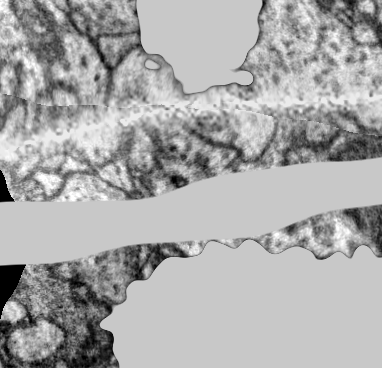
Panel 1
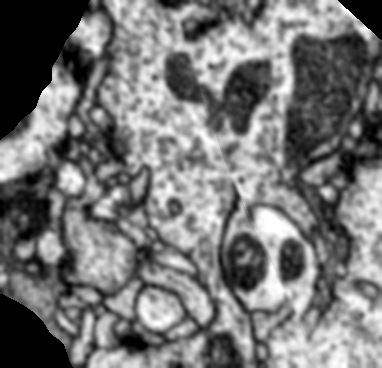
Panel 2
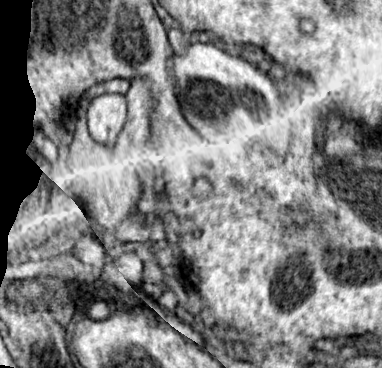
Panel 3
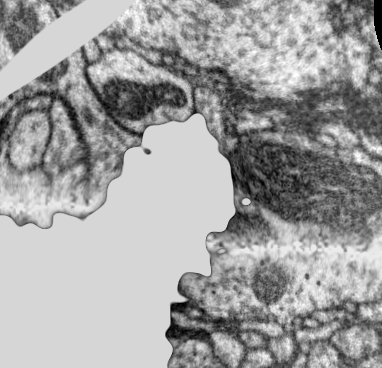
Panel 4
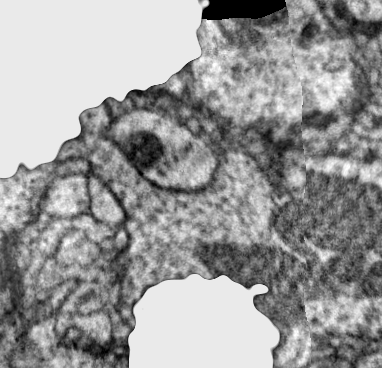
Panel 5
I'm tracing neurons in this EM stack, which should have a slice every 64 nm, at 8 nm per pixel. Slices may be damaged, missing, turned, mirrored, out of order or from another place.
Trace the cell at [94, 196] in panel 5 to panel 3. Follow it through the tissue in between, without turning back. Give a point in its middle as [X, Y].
[138, 129]

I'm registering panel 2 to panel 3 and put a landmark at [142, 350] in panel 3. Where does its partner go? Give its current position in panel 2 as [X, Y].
[24, 135]

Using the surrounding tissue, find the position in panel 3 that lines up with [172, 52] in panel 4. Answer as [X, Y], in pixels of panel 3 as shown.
[256, 46]

